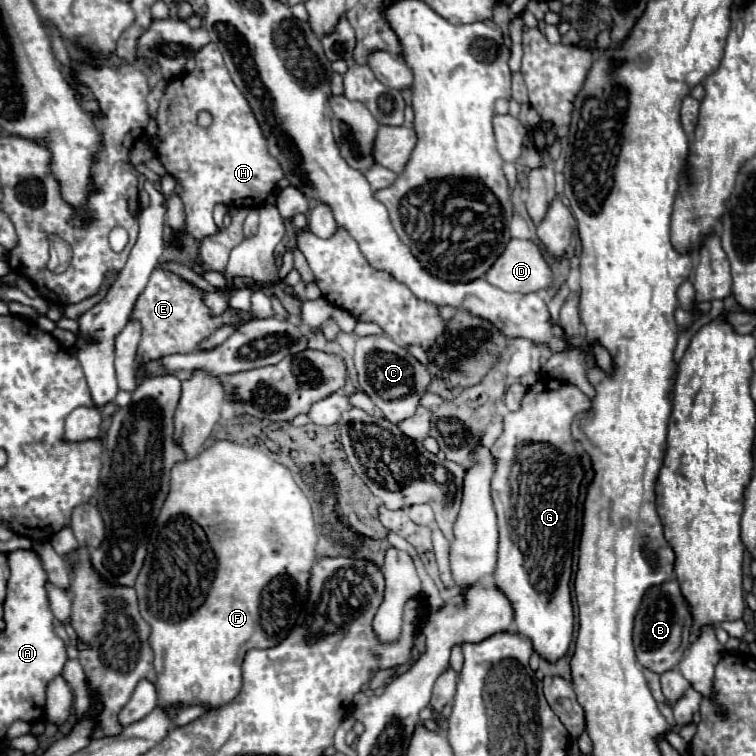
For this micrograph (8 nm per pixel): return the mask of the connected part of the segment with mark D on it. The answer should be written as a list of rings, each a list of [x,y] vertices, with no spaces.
[[[512,238],[500,260],[488,270],[486,280],[506,292],[528,294],[550,288],[552,268],[538,244]]]

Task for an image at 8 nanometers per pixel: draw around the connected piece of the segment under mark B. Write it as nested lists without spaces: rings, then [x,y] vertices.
[[[676,580],[650,588],[642,600],[642,606],[634,622],[634,648],[636,648],[638,662],[656,674],[664,674],[666,670],[672,670],[682,656],[678,654],[678,650],[682,644],[682,628],[686,620],[690,620],[690,610]]]

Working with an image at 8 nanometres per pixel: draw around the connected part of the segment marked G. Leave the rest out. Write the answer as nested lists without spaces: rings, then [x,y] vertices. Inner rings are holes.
[[[542,378],[524,396],[520,410],[506,414],[504,434],[494,442],[490,454],[496,462],[492,476],[492,502],[498,514],[498,564],[492,574],[494,584],[510,600],[518,632],[530,638],[534,650],[548,662],[562,658],[570,646],[574,612],[570,598],[574,524],[578,512],[578,492],[582,482],[580,456],[574,452],[570,424],[578,412],[590,408],[590,398],[574,384]]]

